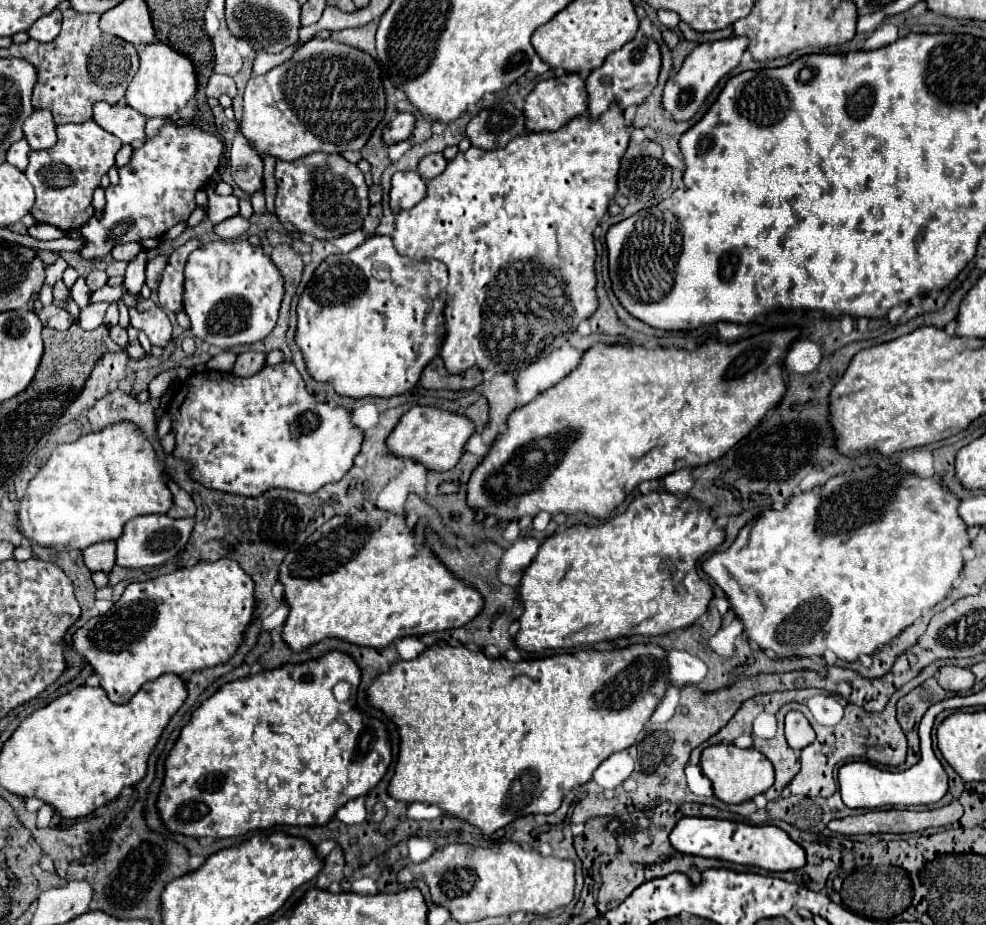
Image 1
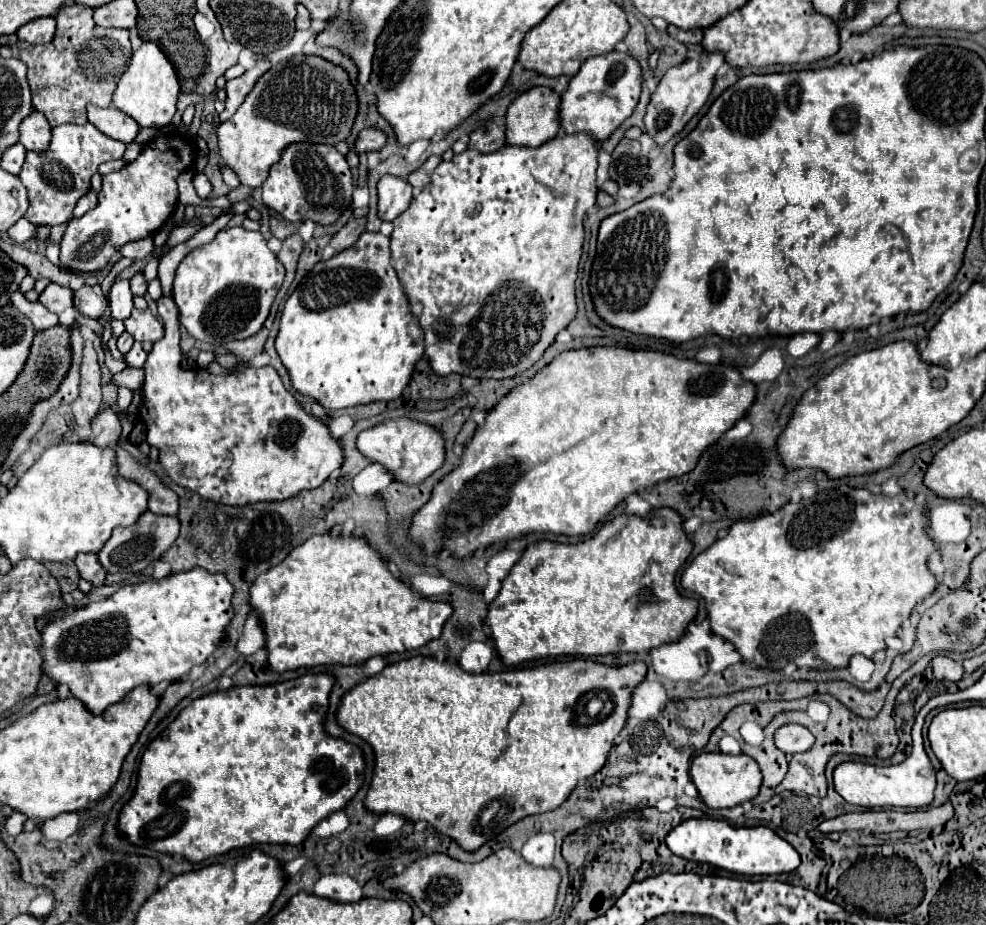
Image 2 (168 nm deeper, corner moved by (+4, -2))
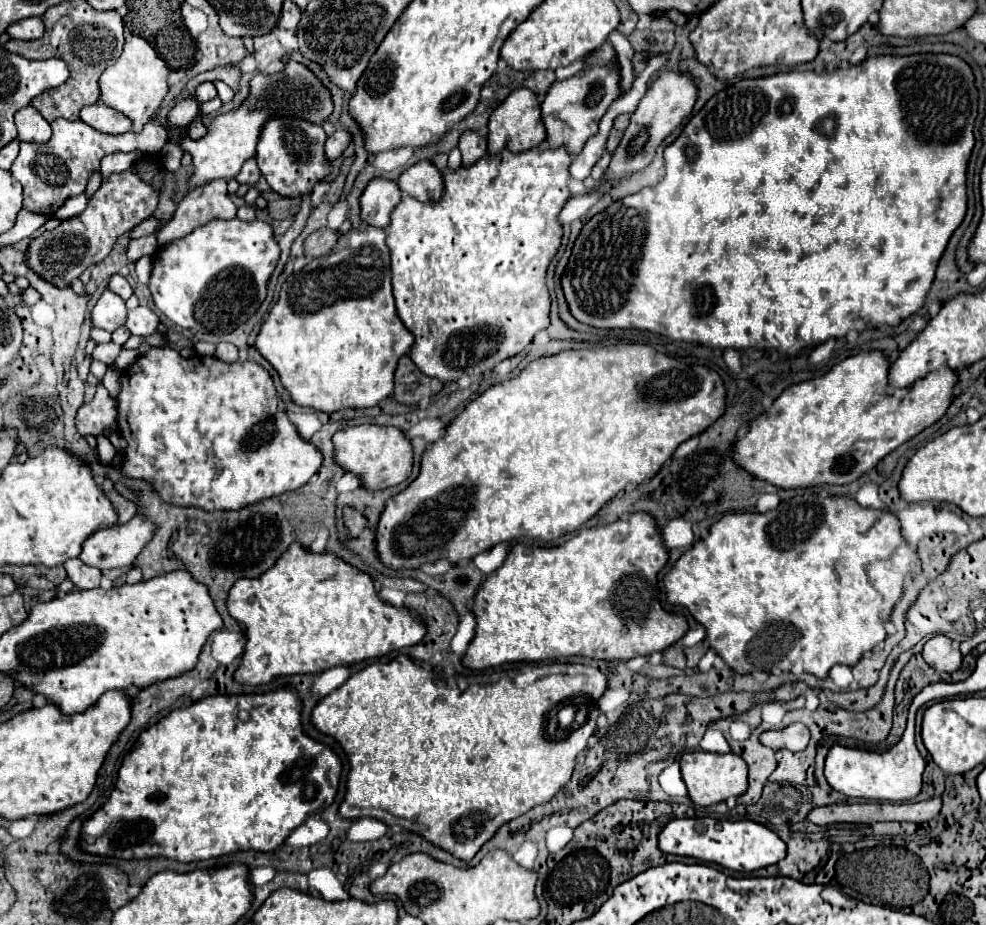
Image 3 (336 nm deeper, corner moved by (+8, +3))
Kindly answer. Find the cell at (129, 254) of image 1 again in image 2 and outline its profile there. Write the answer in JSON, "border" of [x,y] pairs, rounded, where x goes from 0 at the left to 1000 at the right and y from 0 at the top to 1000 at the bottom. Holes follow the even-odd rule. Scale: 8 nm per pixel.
{"border":[[[151,254],[151,256],[147,256],[147,258],[139,258],[139,261],[127,263],[127,265],[123,267],[121,274],[123,274],[125,278],[133,278],[133,280],[141,282],[141,280],[149,280],[149,278],[153,276],[155,269],[157,269],[157,265],[155,265],[155,256]]]}

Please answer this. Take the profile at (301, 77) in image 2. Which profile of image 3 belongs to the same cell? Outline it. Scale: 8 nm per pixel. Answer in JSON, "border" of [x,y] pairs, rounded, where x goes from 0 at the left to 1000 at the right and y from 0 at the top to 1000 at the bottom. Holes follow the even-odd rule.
{"border":[[[293,65],[285,78],[271,82],[261,80],[253,93],[255,95],[248,110],[238,119],[222,123],[212,134],[210,145],[204,151],[186,151],[186,164],[192,164],[196,173],[194,201],[206,201],[218,192],[238,192],[246,175],[251,175],[251,171],[259,171],[263,141],[267,141],[271,128],[299,125],[326,136],[338,121],[338,108],[332,93],[309,69],[303,69],[299,65]]]}

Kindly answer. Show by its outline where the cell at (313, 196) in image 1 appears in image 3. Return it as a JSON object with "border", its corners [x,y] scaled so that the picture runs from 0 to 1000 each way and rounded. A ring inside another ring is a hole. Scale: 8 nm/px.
{"border":[[[287,128],[273,130],[265,143],[261,158],[261,179],[275,205],[287,214],[307,214],[317,210],[319,201],[330,197],[336,188],[336,173],[328,166],[330,151],[332,145],[322,134]]]}

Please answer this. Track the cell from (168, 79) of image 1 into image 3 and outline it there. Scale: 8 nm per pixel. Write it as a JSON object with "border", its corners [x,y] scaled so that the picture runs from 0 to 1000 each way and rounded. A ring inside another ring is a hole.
{"border":[[[135,39],[131,45],[127,45],[125,58],[121,61],[121,65],[115,71],[111,71],[100,84],[102,110],[106,115],[117,117],[119,121],[127,123],[129,128],[133,128],[135,143],[141,143],[163,115],[163,110],[169,102],[171,80],[173,80],[173,76],[161,63],[161,58],[155,54],[155,50],[147,41]]]}

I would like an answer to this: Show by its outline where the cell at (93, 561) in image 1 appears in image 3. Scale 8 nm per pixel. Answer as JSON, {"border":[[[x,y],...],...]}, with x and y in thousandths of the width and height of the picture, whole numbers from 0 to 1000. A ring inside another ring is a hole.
{"border":[[[72,603],[66,608],[66,616],[70,627],[78,634],[78,636],[100,636],[100,627],[102,627],[102,616],[86,612],[84,608],[80,608],[80,603]]]}

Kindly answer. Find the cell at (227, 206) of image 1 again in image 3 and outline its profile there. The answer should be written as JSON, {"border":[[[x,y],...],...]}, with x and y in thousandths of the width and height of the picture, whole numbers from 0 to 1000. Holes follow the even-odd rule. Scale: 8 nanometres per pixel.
{"border":[[[259,173],[248,175],[246,182],[244,182],[244,186],[238,190],[238,195],[240,195],[242,199],[253,199],[253,201],[261,201],[263,192],[265,192],[265,186],[263,186]]]}

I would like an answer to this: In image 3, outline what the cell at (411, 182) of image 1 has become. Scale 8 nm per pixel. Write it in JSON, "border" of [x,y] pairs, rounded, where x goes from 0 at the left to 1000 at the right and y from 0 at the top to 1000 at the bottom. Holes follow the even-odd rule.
{"border":[[[378,192],[366,212],[366,238],[374,244],[392,246],[399,225],[407,218],[409,208],[399,195]]]}

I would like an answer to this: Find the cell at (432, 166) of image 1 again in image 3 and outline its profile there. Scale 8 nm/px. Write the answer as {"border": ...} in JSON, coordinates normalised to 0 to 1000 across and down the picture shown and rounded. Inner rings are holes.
{"border":[[[427,173],[417,182],[413,182],[405,190],[403,199],[411,210],[427,218],[443,218],[449,210],[447,186],[435,173]]]}

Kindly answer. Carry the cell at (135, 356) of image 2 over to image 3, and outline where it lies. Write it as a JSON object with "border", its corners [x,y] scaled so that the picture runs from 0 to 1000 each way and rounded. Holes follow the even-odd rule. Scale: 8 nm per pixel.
{"border":[[[125,376],[123,378],[123,383],[119,385],[119,389],[117,389],[117,396],[119,396],[119,400],[123,402],[123,400],[129,400],[129,396],[133,396],[133,391],[137,391],[137,387],[141,387],[143,385],[143,381],[141,378],[131,378],[131,376]]]}

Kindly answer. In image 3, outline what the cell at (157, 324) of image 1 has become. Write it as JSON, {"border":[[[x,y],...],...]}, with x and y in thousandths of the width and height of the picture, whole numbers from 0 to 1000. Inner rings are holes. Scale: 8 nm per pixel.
{"border":[[[139,331],[137,335],[131,335],[127,352],[131,355],[133,361],[153,363],[153,361],[157,361],[157,357],[161,352],[161,344],[149,331]]]}

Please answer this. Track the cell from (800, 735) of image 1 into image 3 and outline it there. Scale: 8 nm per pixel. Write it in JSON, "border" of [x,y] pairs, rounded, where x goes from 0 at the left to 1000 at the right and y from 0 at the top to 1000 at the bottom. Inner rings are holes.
{"border":[[[802,783],[798,787],[790,789],[778,789],[772,794],[772,802],[784,811],[802,811],[802,813],[812,813],[823,798],[823,791],[814,783]]]}

